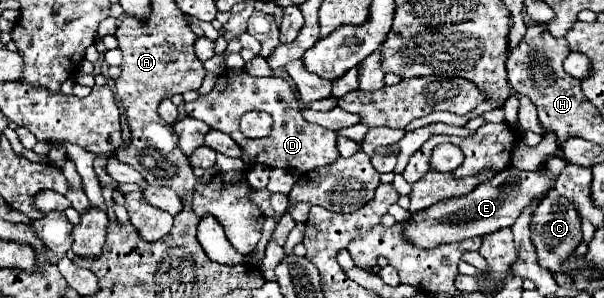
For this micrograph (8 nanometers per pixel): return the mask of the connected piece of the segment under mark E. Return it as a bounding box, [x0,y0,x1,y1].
[406,156,566,248]

